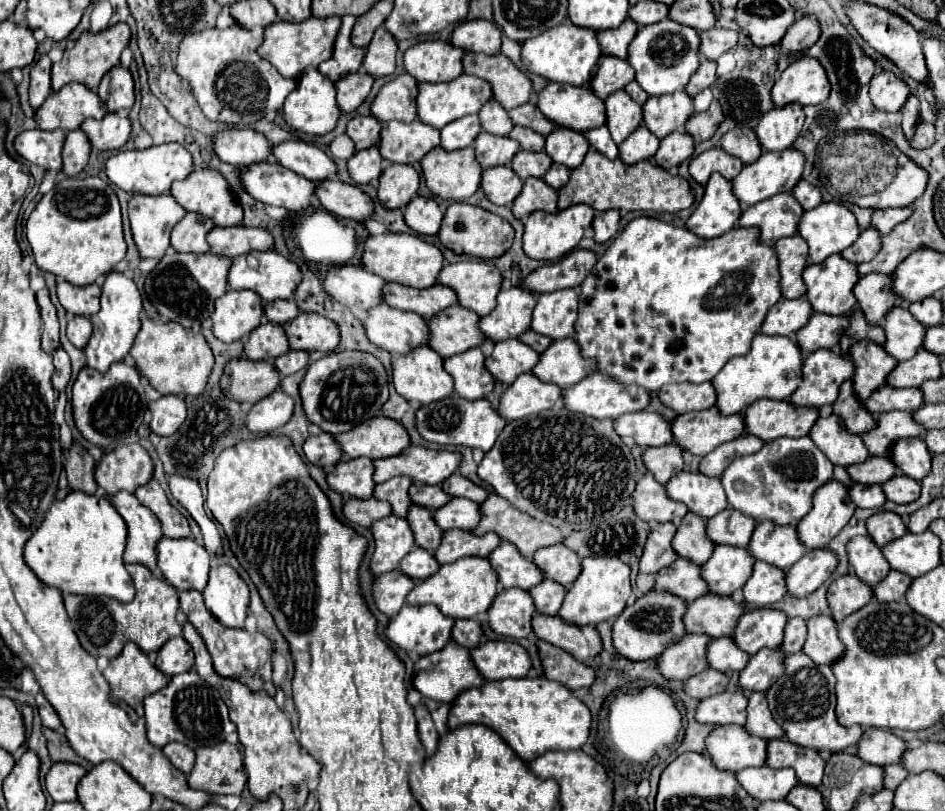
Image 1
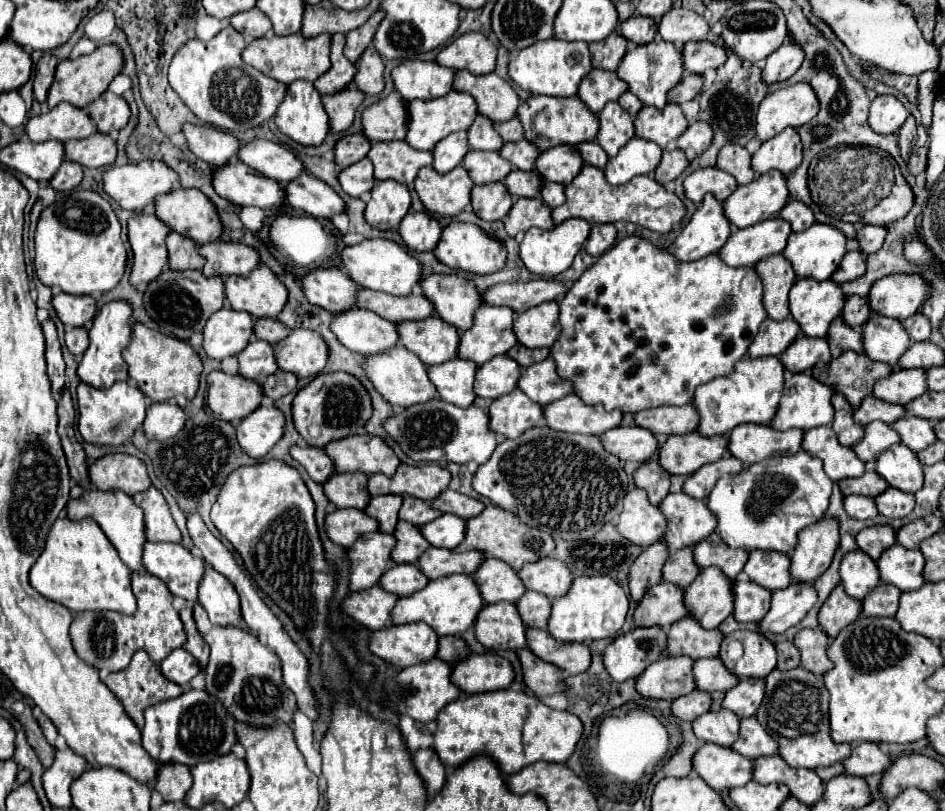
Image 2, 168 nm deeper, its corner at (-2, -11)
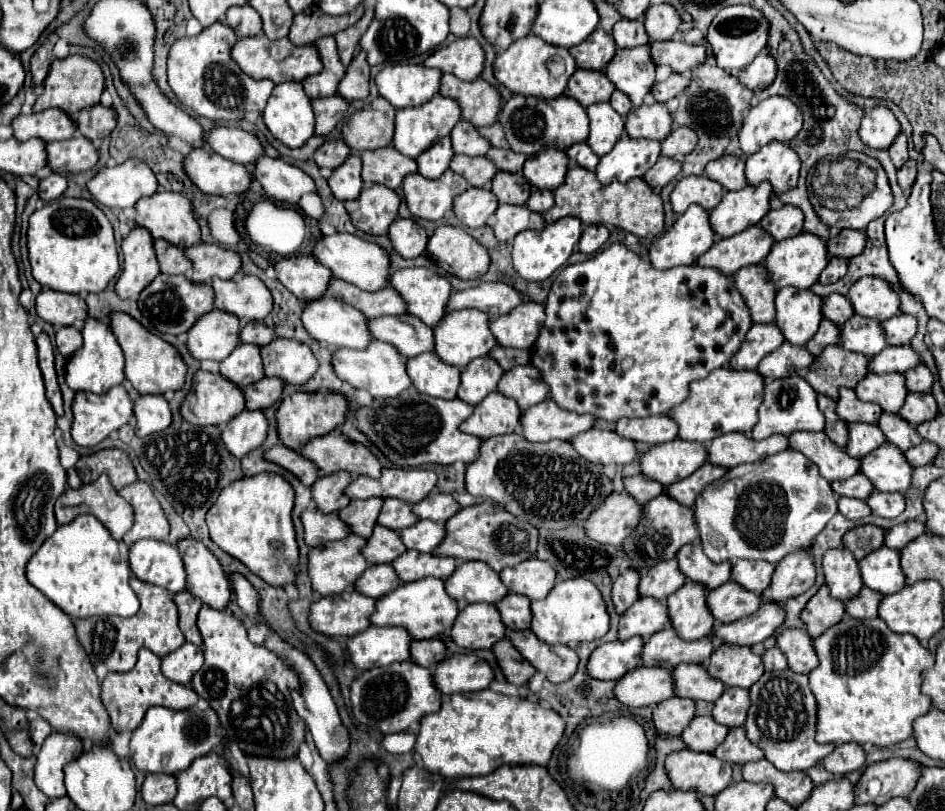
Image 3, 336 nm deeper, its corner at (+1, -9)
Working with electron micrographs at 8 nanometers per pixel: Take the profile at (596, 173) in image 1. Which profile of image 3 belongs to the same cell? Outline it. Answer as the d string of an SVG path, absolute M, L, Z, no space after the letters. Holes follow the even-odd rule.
M571 164L565 176L565 182L553 190L555 206L543 214L547 224L553 224L559 218L575 216L585 224L613 224L625 232L631 232L639 238L657 236L663 230L663 202L661 196L643 182L643 178L633 178L625 184L613 182L603 186L593 172L583 170L577 164Z

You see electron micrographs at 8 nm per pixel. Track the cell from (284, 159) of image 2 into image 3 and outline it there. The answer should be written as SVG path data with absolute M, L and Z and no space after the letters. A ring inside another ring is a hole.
M215 126L205 132L205 144L211 146L219 156L243 166L251 166L259 156L263 156L261 142L241 128Z

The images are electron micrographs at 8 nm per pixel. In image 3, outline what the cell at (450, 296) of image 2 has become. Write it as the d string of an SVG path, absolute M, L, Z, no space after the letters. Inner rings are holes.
M427 268L395 270L389 276L389 286L401 294L407 312L429 326L435 326L447 314L445 304L451 296L451 286L443 276Z

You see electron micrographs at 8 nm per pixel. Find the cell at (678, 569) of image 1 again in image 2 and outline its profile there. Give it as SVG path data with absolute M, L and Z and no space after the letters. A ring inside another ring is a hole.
M664 582L652 586L634 612L636 626L660 624L668 628L686 616L688 608L684 608L684 588L676 588L676 584Z

